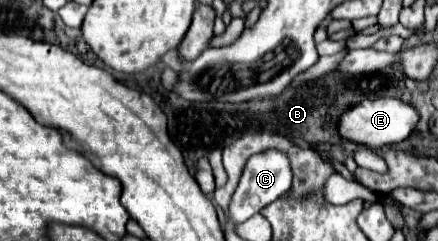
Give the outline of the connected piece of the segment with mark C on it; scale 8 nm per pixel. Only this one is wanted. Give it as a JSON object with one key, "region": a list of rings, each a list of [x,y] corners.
{"region":[[[264,151],[258,155],[252,155],[244,169],[242,169],[242,177],[240,183],[232,195],[230,207],[228,207],[228,219],[234,225],[244,223],[246,219],[250,219],[252,215],[256,215],[262,207],[266,207],[268,203],[276,201],[282,193],[286,193],[292,185],[292,171],[290,171],[290,163],[288,157],[280,151]]]}

